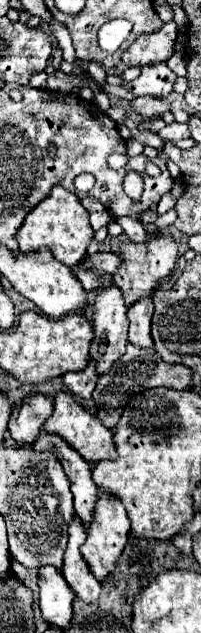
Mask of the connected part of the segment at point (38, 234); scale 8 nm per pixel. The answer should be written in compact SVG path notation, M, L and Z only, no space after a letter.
M55 187L51 191L51 195L45 197L25 217L25 223L21 225L21 229L17 233L17 241L19 241L19 249L23 253L31 253L31 251L39 251L41 247L47 247L57 261L65 263L67 267L75 267L79 261L85 259L87 247L93 239L93 233L95 231L89 225L89 213L81 205L79 197L63 187Z

